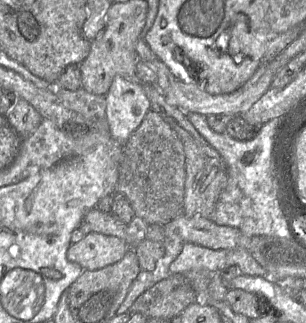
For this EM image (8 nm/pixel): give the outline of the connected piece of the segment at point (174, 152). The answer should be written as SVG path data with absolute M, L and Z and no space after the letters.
M150 110L122 145L116 191L125 196L135 216L147 224L165 225L184 214L185 154L176 131Z

